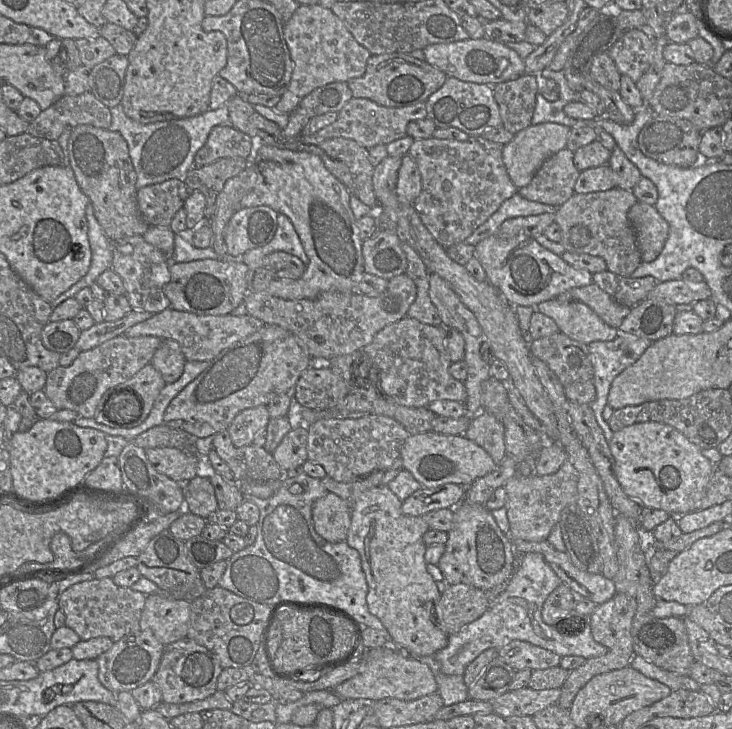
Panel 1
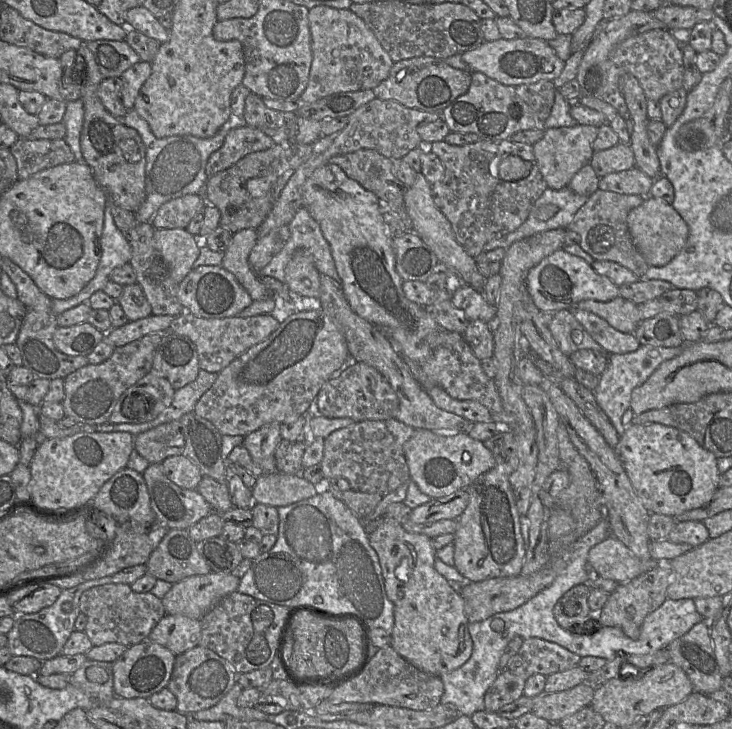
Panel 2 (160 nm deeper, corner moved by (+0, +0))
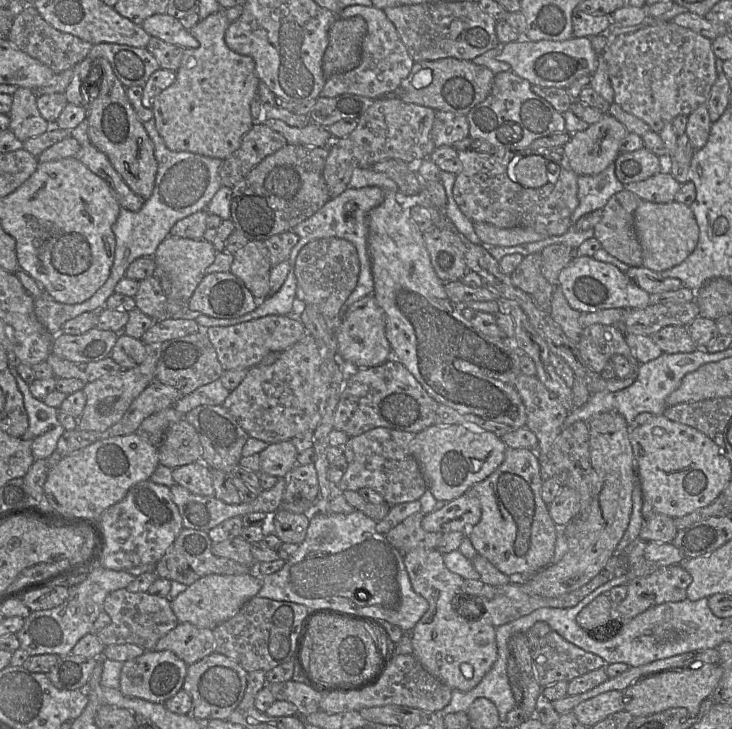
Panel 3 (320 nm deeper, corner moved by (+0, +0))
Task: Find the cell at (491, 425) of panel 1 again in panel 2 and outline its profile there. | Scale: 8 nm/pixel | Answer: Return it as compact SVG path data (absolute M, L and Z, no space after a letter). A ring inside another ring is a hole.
M512 431L500 432L483 443L492 452L495 466L465 489L469 494L469 502L457 519L458 526L452 542L453 566L471 582L520 575L525 559L522 515L517 508L515 490L509 482L519 462L515 436Z

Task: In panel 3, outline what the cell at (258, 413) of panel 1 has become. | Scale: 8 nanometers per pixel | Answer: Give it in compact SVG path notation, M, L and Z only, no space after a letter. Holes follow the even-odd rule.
M291 441L270 443L259 453L261 471L284 478L297 465L297 450Z

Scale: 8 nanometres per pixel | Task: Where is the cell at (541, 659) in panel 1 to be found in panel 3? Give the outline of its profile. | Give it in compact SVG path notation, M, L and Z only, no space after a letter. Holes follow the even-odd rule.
M551 631L531 650L533 674L542 687L570 680L590 671L604 668L603 658L568 642Z

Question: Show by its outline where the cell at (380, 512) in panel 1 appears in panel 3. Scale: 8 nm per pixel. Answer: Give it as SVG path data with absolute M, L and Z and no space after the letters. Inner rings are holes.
M436 548L411 550L403 555L403 560L413 590L429 604L425 614L410 632L412 655L430 675L451 690L466 692L473 689L497 659L495 626L489 614L481 615L473 600L467 594L463 595L461 590L464 579L445 566L443 554ZM467 602L461 609L463 603ZM458 608L465 611L463 615L458 612Z

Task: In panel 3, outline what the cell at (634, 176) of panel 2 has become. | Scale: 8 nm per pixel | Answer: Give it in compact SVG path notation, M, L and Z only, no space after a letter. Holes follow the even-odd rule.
M667 167L646 180L624 185L625 190L633 192L642 200L653 203L674 201L680 187L681 184L668 172Z

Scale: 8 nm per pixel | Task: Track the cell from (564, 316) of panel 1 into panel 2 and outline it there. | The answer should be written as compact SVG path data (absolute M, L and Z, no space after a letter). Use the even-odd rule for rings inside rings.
M570 309L591 337L600 344L608 354L626 354L640 348L640 343L633 334L622 333L614 329L599 316L581 309Z

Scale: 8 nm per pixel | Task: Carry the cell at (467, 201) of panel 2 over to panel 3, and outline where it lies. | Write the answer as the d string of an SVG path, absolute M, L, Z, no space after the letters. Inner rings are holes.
M563 146L538 149L530 149L527 147L521 150L492 147L489 152L479 153L458 150L457 153L462 163L462 169L456 174L452 195L460 211L472 222L486 222L499 228L529 227L545 236L560 236L570 230L572 225L572 214L579 204L579 176L567 165ZM524 154L540 155L541 157L560 165L562 168L553 175L553 181L548 181L545 185L538 188L524 187L519 183L512 181L508 175L508 165Z

